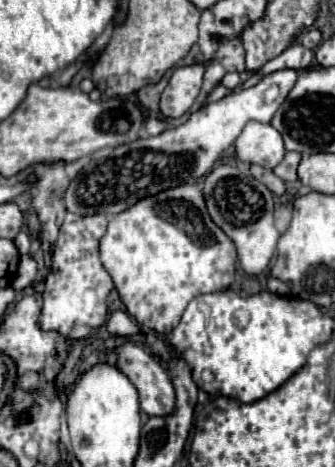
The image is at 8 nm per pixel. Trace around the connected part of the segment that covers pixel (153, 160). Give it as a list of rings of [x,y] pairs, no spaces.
[[[295,70],[273,72],[249,90],[235,92],[231,96],[221,98],[219,102],[199,108],[189,116],[185,124],[177,128],[165,130],[159,136],[139,138],[133,144],[119,146],[107,158],[93,160],[69,184],[65,192],[67,210],[79,216],[87,216],[93,212],[117,214],[145,196],[155,196],[165,188],[175,188],[205,176],[213,168],[215,160],[223,154],[223,150],[237,140],[247,122],[251,120],[263,124],[271,122],[273,114],[285,102],[287,94],[295,86],[295,80],[297,80]]]

